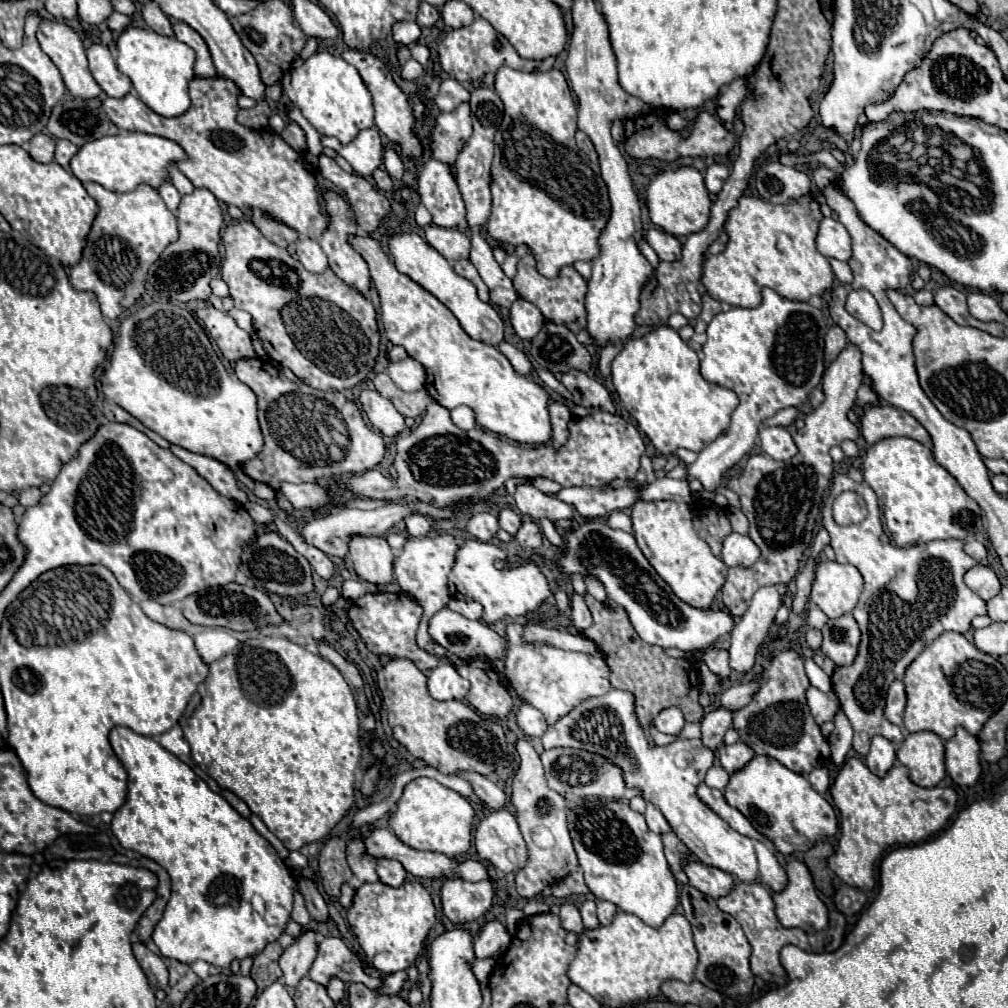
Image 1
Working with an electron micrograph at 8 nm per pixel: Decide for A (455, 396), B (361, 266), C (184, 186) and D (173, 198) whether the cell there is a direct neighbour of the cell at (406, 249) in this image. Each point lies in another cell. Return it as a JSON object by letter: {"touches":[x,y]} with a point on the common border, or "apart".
{"A":{"touches":[441,302]},"B":"apart","C":"apart","D":"apart"}

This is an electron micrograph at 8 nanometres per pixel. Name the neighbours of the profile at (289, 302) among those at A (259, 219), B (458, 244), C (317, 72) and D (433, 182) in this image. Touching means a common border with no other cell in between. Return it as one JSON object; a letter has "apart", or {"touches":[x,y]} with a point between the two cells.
{"A":{"touches":[264,235]},"B":"apart","C":"apart","D":"apart"}

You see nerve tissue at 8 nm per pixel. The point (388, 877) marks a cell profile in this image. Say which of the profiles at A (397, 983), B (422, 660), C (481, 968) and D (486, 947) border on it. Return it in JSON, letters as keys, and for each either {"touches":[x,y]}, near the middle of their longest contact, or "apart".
{"A":"apart","B":"apart","C":"apart","D":"apart"}

